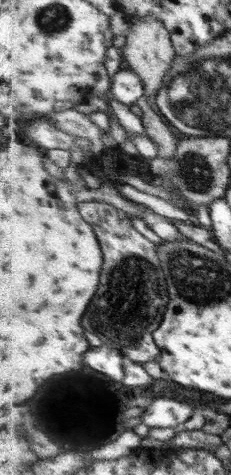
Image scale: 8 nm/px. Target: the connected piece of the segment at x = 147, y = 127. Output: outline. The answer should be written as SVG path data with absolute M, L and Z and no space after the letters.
M143 95L137 103L135 103L141 110L140 120L143 126L144 134L149 135L149 138L157 145L159 153L157 157L163 158L163 160L170 160L176 151L178 139L168 131L167 125L165 125L161 118L157 116L149 107L146 99L148 96Z

